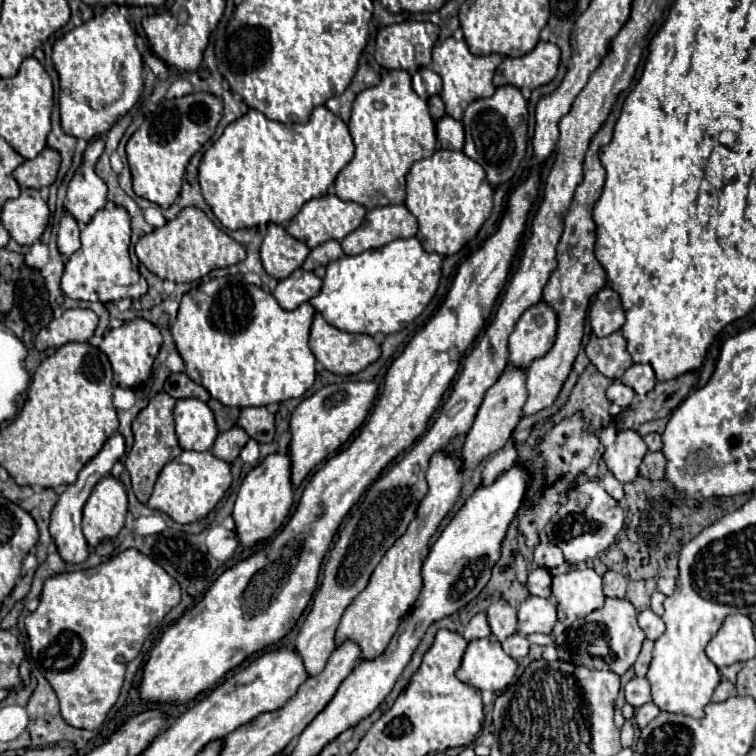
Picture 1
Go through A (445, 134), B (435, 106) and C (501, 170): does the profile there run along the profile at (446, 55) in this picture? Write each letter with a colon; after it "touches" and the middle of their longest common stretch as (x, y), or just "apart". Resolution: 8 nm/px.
A: touches (452, 117)
B: touches (443, 103)
C: touches (476, 99)

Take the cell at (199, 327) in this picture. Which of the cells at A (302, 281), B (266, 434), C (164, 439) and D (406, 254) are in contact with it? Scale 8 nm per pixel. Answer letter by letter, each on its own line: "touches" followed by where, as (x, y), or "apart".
A: touches (283, 307)
B: touches (253, 406)
C: apart
D: touches (312, 305)

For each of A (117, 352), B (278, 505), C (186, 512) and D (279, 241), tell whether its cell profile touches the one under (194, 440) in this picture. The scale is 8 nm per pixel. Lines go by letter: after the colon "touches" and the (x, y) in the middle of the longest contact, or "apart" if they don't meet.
A: apart
B: apart
C: touches (196, 450)
D: apart

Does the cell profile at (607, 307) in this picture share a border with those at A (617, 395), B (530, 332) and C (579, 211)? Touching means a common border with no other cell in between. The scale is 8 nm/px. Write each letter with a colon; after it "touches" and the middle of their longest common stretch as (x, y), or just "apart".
A: apart
B: apart
C: touches (586, 313)

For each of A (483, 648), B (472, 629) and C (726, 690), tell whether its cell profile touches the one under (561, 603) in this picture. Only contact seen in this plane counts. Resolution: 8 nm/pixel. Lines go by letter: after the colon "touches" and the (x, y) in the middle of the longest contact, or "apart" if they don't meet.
A: apart
B: apart
C: apart

